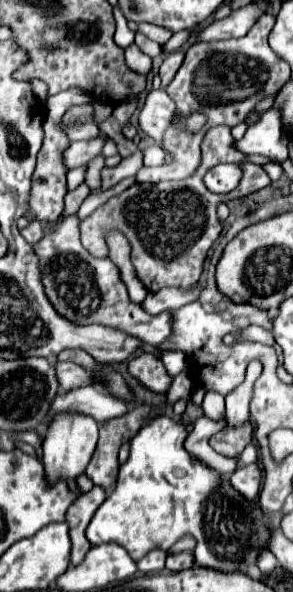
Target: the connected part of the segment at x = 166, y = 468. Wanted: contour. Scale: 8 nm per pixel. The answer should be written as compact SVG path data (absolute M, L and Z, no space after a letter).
M157 415L149 419L137 435L129 441L129 459L119 469L119 479L111 495L101 503L101 507L95 511L91 523L87 525L85 537L91 545L97 543L117 543L127 549L131 559L139 561L147 551L151 549L163 549L169 551L175 541L179 541L183 535L193 535L197 539L195 547L195 563L203 567L213 567L219 571L243 571L243 567L253 565L257 559L257 553L261 547L267 547L269 529L273 527L267 517L255 507L253 503L243 499L229 481L219 483L219 473L211 471L209 467L203 467L203 463L193 461L191 455L187 455L183 441L187 437L187 429L183 423L177 423L175 419L167 415Z

